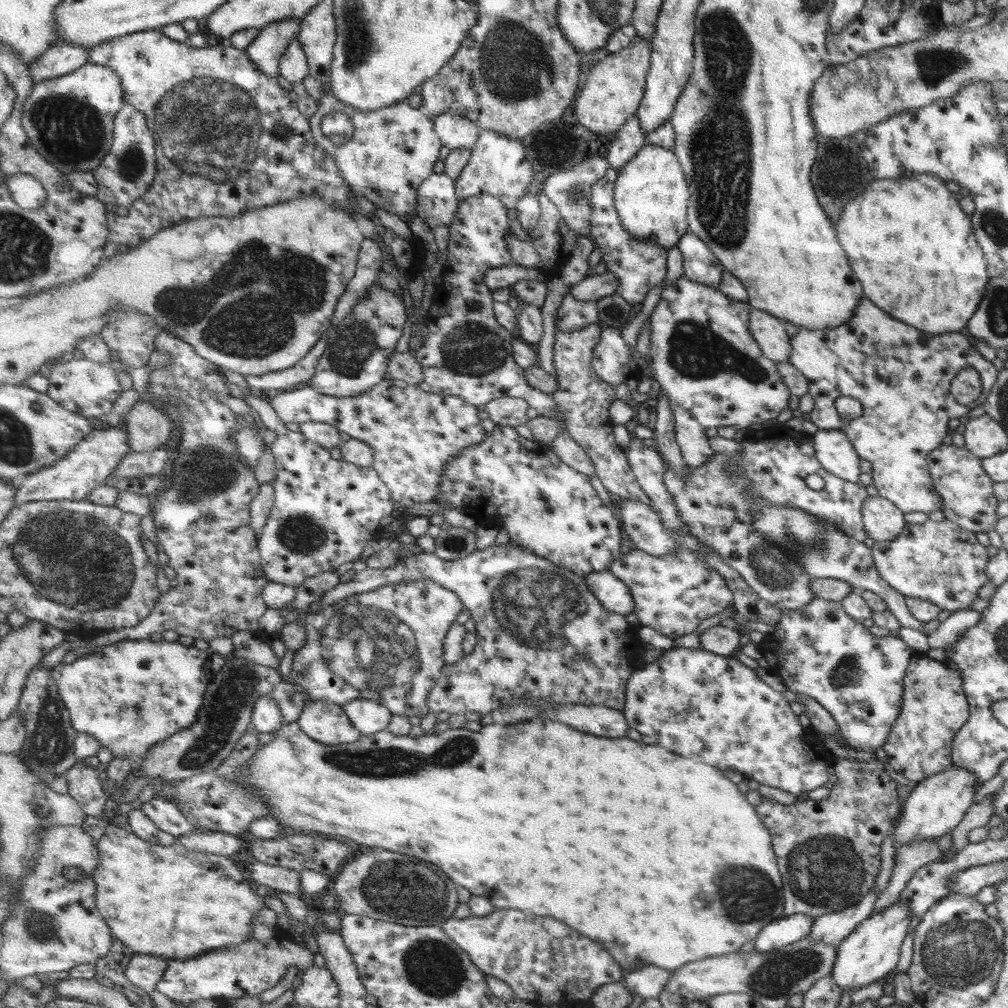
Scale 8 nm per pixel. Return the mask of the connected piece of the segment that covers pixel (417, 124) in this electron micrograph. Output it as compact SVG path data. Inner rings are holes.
M329 83L322 84L323 97L318 104L317 113L310 118L312 133L317 144L333 156L341 177L351 188L352 193L364 196L375 207L387 210L389 214L401 216L411 222L417 214L419 186L435 173L435 162L440 160L443 144L436 132L432 117L414 108L408 99L382 110L362 112L342 102ZM331 112L343 112L353 119L355 132L352 139L337 146L321 128L323 117Z

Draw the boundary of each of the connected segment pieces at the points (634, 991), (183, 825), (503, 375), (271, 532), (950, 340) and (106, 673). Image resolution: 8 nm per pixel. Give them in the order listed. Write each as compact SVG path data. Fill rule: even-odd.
M644 966L638 971L627 972L623 981L628 992L639 1002L645 999L660 999L661 992L671 977L673 970L665 970L659 966Z
M159 797L142 803L140 807L147 816L165 832L179 838L193 832L196 828L177 805Z
M491 194L460 199L457 216L448 227L448 256L441 275L442 281L436 289L432 302L426 306L425 310L428 326L427 339L416 350L417 360L421 363L423 376L425 376L418 387L433 394L461 397L465 399L465 402L473 403L473 406L477 407L486 406L491 400L504 396L524 398L539 416L552 417L565 422L561 416L559 403L552 395L534 387L526 377L526 369L516 363L513 352L515 332L507 330L496 320L494 310L496 300L486 282L486 274L493 268L516 264L505 241L505 234L510 224L507 209L499 198Z
M239 391L238 395L254 409L267 429L276 434L270 449L277 462L275 486L275 504L265 526L263 534L257 539L258 550L264 563L264 572L268 580L291 587L299 587L307 578L339 568L345 562L359 560L367 542L378 539L381 532L381 520L393 514L393 496L389 485L383 482L374 467L360 467L355 463L343 461L336 452L329 451L317 442L305 438L304 434L285 428L285 421L279 418L271 402L259 392Z
M859 298L853 316L845 324L831 329L805 329L799 327L789 337L789 357L787 361L807 380L807 394L813 398L813 408L809 414L812 422L821 430L841 430L849 440L853 450L861 460L871 463L871 478L877 495L887 499L901 510L902 514L922 512L928 514L941 509L941 497L933 490L931 478L927 470L927 454L948 440L946 431L950 418L959 418L978 412L989 389L996 381L996 370L990 360L979 355L969 337L959 332L947 332L939 336L921 334L893 318L889 318L883 310L875 308L867 298ZM963 368L971 368L979 374L980 394L968 405L958 404L951 393L949 383ZM849 396L861 404L862 413L851 421L843 421L833 407L835 398Z
M149 638L123 640L103 648L94 647L91 651L71 664L57 665L53 668L53 678L71 714L73 728L78 733L95 736L103 747L112 752L113 758L127 760L133 767L141 766L151 748L181 732L181 729L197 724L211 680L205 672L205 662L211 655L206 648L183 646L177 641L167 642L162 638L154 642Z

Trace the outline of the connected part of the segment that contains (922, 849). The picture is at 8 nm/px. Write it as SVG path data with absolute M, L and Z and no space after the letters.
M913 840L895 850L891 876L887 886L877 894L871 914L879 914L889 904L896 902L899 891L909 881L913 871L929 862L942 860L941 853L935 840Z

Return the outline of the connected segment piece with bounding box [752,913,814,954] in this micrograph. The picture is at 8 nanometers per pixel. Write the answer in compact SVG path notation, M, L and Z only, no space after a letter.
M795 913L772 920L756 934L752 950L755 950L757 954L765 954L765 952L771 952L771 950L777 950L781 946L801 940L811 929L813 918L813 916L809 918L805 914Z

